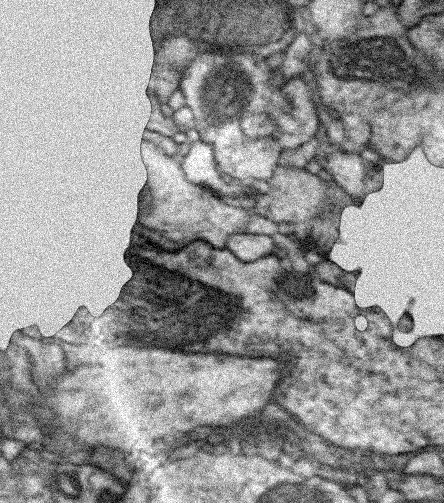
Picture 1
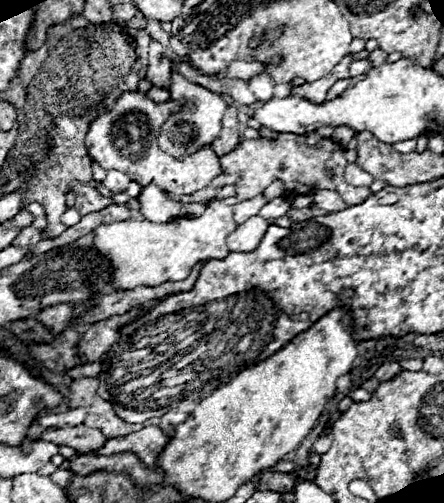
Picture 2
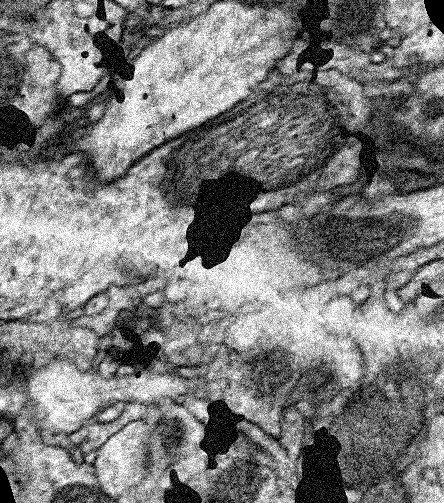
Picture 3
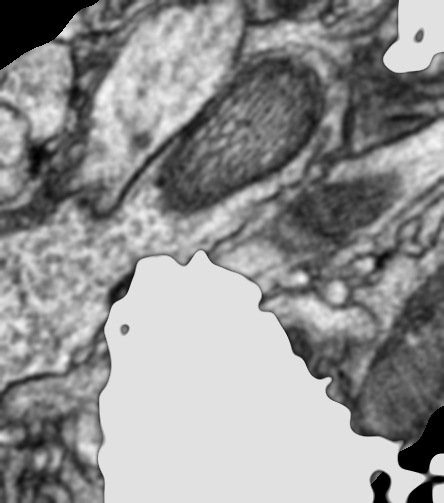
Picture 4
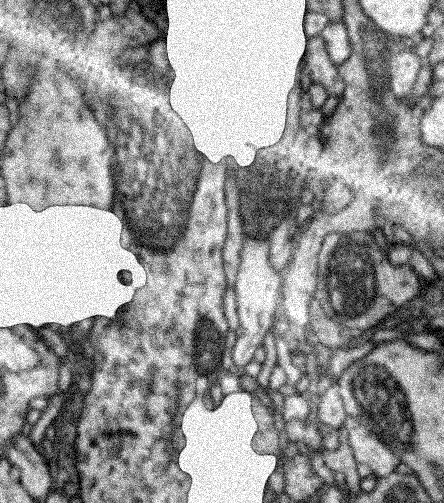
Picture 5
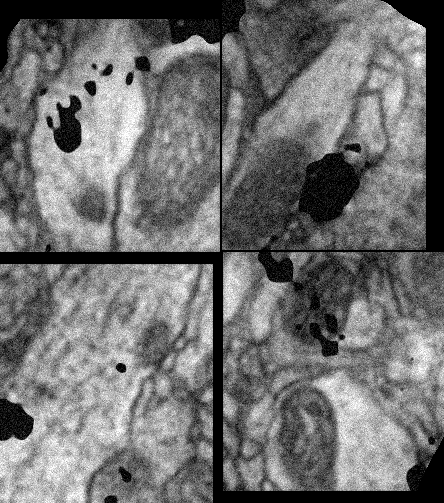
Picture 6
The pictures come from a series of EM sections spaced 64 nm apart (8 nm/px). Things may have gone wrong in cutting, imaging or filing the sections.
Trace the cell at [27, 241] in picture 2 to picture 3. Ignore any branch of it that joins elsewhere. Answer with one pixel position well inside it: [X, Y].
[398, 279]

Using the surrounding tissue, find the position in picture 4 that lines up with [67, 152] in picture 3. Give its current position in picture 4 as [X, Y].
[58, 199]

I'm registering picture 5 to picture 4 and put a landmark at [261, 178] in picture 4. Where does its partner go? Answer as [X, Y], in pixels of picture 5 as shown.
[201, 178]

